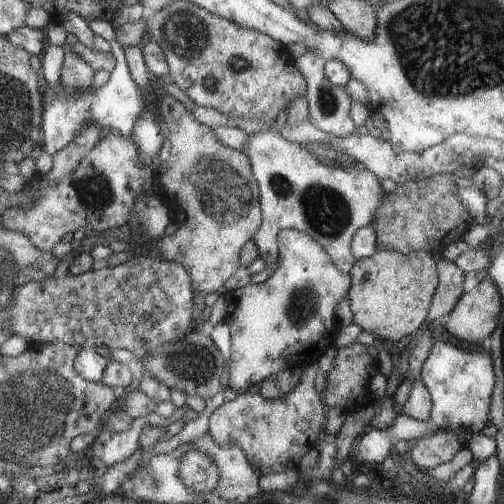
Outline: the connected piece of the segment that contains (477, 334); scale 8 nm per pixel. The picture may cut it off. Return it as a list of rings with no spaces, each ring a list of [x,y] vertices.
[[[488,277],[461,294],[449,312],[445,330],[457,340],[485,345],[497,324],[501,308],[499,292]]]

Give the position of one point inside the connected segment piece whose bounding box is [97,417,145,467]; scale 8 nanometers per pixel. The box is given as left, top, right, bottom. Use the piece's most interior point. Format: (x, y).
(121, 445)

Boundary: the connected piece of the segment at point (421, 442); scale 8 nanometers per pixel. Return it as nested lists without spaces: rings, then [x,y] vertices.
[[[435,432],[427,438],[417,438],[408,442],[404,458],[408,462],[416,464],[421,470],[428,470],[444,462],[449,462],[463,449],[457,442],[455,434],[447,432]]]

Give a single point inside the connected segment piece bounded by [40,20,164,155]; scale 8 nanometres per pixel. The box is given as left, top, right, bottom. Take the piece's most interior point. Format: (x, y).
(116, 104)

